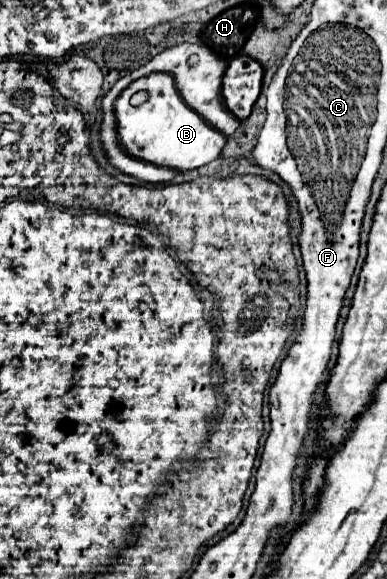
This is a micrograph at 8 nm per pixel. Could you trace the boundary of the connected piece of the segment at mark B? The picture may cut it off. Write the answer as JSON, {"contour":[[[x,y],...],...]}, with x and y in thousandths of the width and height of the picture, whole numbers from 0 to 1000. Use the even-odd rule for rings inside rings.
{"contour":[[[393,126],[382,133],[362,133],[357,140],[336,143],[295,174],[295,199],[300,199],[305,247],[336,271],[413,288],[434,288],[460,299],[512,292],[553,278],[558,271],[568,271],[568,261],[584,250],[584,237],[568,226],[548,223],[506,192],[496,192],[470,174],[470,168],[450,150],[444,130],[434,126]],[[357,157],[377,157],[382,174],[372,174],[357,185],[341,185],[336,168]]]}

